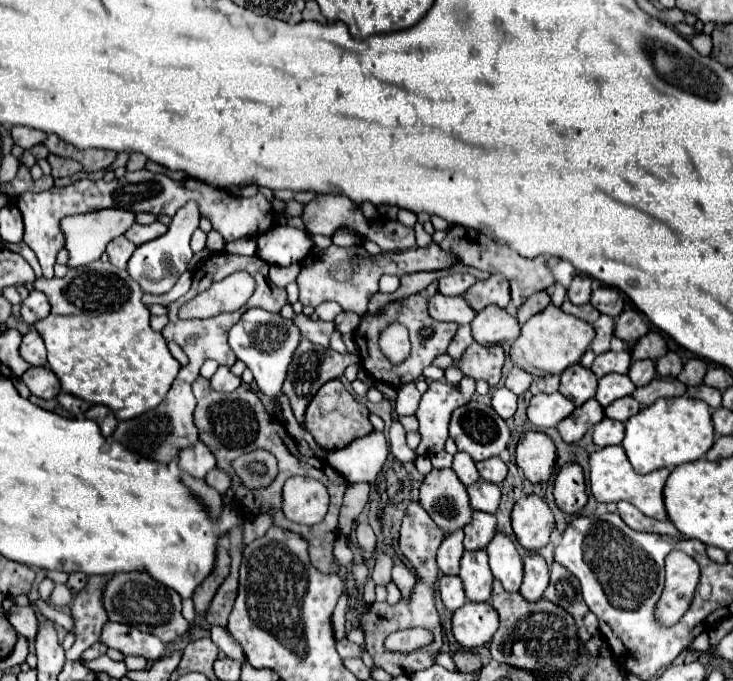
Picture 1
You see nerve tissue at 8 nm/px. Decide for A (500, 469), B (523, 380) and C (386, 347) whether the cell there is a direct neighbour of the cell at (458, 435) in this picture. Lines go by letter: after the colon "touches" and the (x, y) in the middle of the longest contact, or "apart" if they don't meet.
A: touches (487, 457)
B: apart
C: apart

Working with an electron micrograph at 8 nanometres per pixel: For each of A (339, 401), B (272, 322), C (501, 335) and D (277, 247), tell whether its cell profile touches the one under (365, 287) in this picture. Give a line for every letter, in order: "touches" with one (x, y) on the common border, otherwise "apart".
A: apart
B: apart
C: apart
D: touches (308, 254)

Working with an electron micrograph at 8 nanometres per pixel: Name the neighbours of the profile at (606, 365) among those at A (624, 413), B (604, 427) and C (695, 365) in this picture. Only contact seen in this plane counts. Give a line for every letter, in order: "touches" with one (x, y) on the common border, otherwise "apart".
A: apart
B: apart
C: apart

